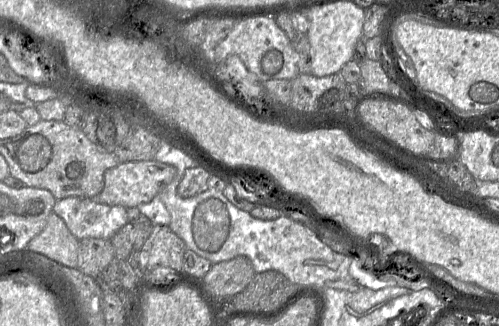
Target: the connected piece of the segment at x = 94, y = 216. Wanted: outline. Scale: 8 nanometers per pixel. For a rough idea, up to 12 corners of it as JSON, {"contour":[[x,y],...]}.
{"contour":[[89,198],[56,200],[53,212],[78,240],[111,240],[126,208]]}

